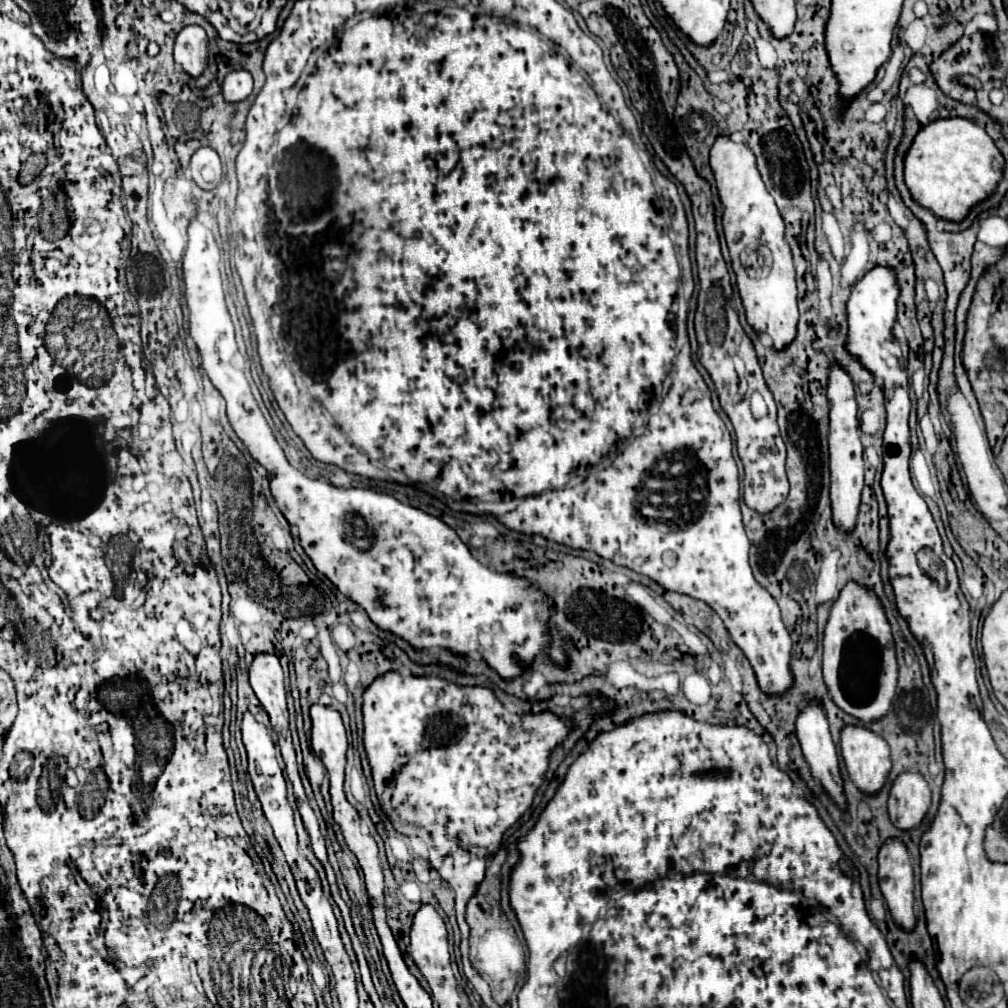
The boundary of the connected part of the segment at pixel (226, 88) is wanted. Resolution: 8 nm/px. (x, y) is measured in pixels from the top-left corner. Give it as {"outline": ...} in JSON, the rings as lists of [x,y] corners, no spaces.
{"outline":[[[234,70],[222,84],[222,96],[226,102],[242,102],[252,94],[252,76],[246,70]]]}

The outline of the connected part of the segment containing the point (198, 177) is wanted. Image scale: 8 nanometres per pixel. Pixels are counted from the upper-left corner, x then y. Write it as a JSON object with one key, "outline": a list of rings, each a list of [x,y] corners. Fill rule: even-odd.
{"outline":[[[200,148],[190,160],[190,170],[192,170],[192,180],[202,190],[216,188],[222,178],[220,158],[212,148]]]}

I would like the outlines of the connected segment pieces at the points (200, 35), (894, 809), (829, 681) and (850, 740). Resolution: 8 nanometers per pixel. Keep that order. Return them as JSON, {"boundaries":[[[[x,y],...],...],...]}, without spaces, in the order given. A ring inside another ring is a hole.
{"boundaries":[[[[186,26],[176,36],[174,62],[192,78],[198,78],[208,66],[208,38],[200,26]]],[[[904,772],[896,778],[888,798],[890,820],[898,830],[916,828],[930,810],[930,788],[920,774]]],[[[848,582],[830,610],[824,630],[824,682],[838,708],[862,724],[872,724],[888,714],[896,694],[898,666],[890,624],[878,596]]],[[[846,726],[840,748],[854,786],[864,794],[876,794],[886,784],[892,768],[886,740],[864,726]]]]}

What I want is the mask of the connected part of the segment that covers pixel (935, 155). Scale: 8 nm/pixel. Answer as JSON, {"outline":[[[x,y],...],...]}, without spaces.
{"outline":[[[940,118],[918,130],[904,156],[904,182],[910,196],[936,218],[960,222],[968,210],[986,200],[1002,180],[1004,158],[992,138],[966,118]]]}

